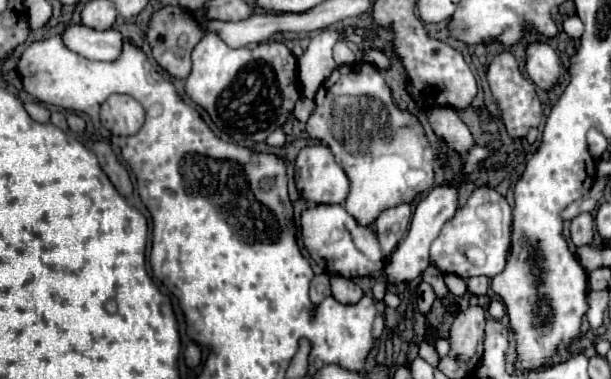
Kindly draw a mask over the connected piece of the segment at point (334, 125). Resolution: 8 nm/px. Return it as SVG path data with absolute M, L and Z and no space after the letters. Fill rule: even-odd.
M356 62L350 66L336 68L324 82L324 86L316 92L314 102L316 108L306 122L306 132L310 134L310 138L328 144L334 152L336 162L346 172L350 180L350 194L346 198L344 208L360 226L372 226L384 210L394 208L402 202L410 204L418 194L426 192L434 184L434 152L428 144L424 128L414 114L402 112L392 102L390 86L386 84L384 76L378 72L376 66L368 62ZM406 126L412 128L414 136L404 134L402 156L402 148L398 150L400 142L394 142L394 138L398 130Z

